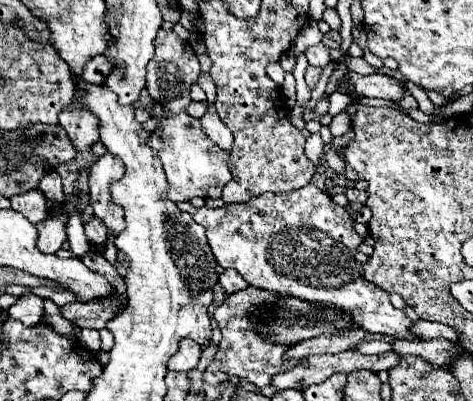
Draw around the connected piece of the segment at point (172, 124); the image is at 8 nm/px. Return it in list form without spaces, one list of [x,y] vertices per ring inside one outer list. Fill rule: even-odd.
[[[160,29],[154,39],[154,45],[156,55],[148,63],[146,89],[152,99],[166,109],[166,117],[158,121],[156,129],[150,133],[148,143],[152,149],[156,149],[158,159],[164,167],[168,181],[168,199],[174,203],[190,201],[194,197],[220,199],[224,185],[232,179],[232,173],[228,169],[228,153],[224,153],[214,141],[210,141],[210,137],[202,131],[200,119],[190,117],[186,113],[188,105],[192,103],[190,87],[198,83],[200,75],[200,63],[196,59],[196,53],[190,43],[180,39],[172,29]]]

